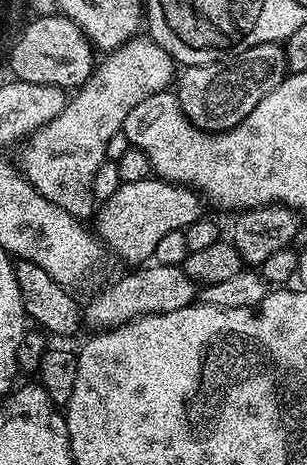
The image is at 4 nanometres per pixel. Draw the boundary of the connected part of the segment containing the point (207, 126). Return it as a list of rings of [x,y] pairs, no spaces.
[[[264,43],[221,63],[184,68],[176,76],[175,94],[183,113],[196,127],[204,131],[230,131],[271,93],[271,89],[284,81],[286,74],[284,46]]]

